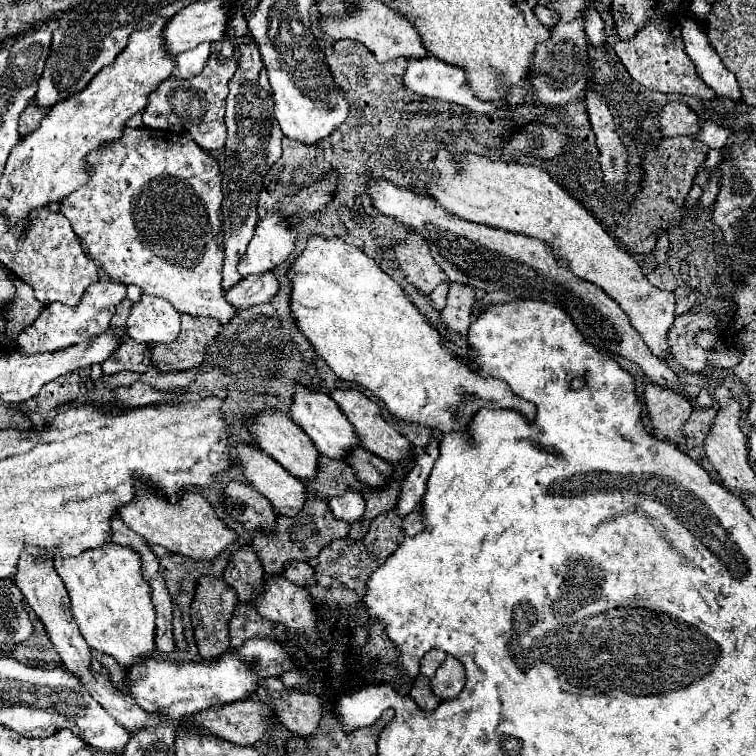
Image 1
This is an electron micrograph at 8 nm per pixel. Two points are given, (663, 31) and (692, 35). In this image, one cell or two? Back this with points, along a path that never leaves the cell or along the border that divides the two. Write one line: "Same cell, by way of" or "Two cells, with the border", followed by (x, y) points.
Two cells, with the border (680, 22), (685, 52), (693, 60), (703, 82), (706, 82), (715, 91), (716, 95)

